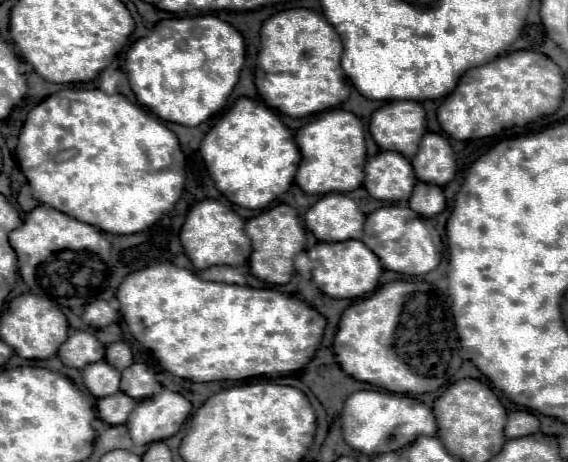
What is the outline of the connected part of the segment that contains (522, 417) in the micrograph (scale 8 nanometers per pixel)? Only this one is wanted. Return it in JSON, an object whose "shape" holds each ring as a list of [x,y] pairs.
{"shape":[[[514,411],[508,415],[508,423],[504,429],[504,435],[508,439],[516,439],[516,437],[526,437],[526,435],[534,435],[540,431],[540,421],[536,419],[536,415],[528,413],[528,411]]]}

